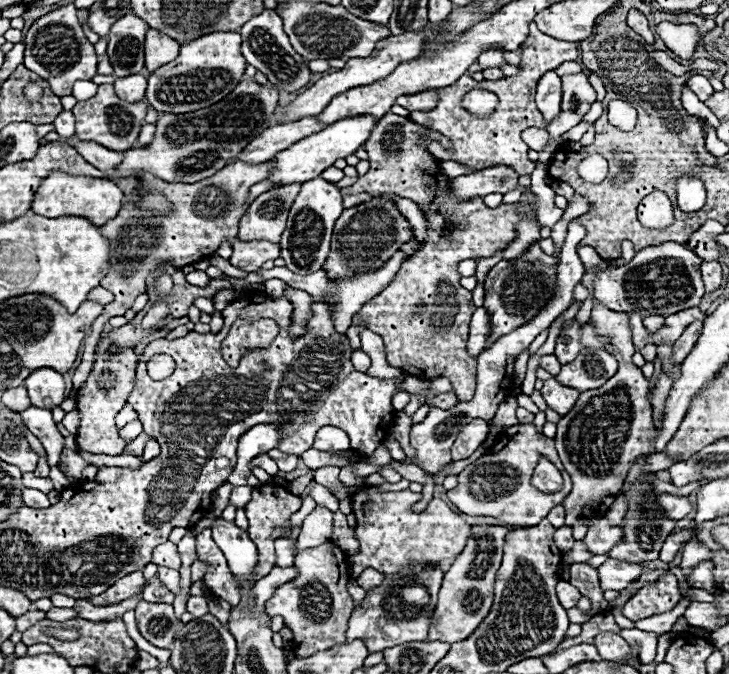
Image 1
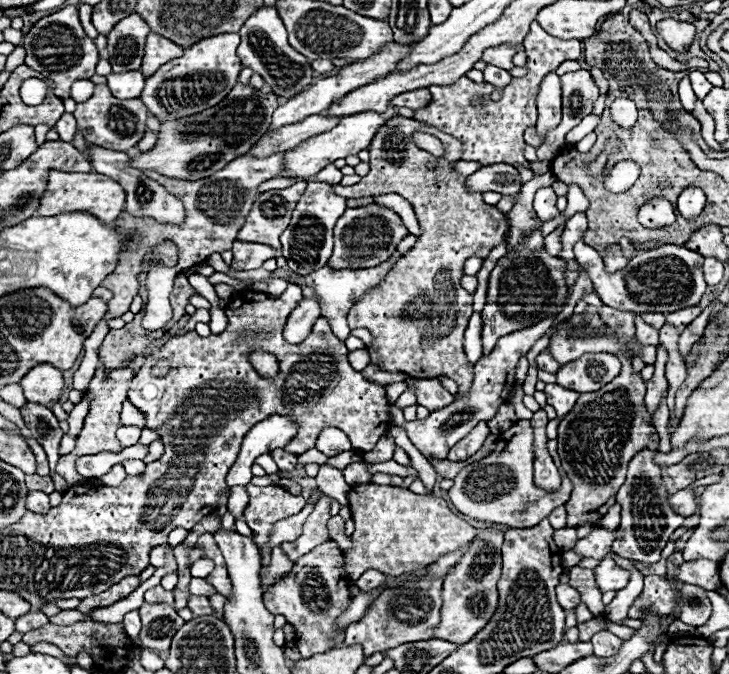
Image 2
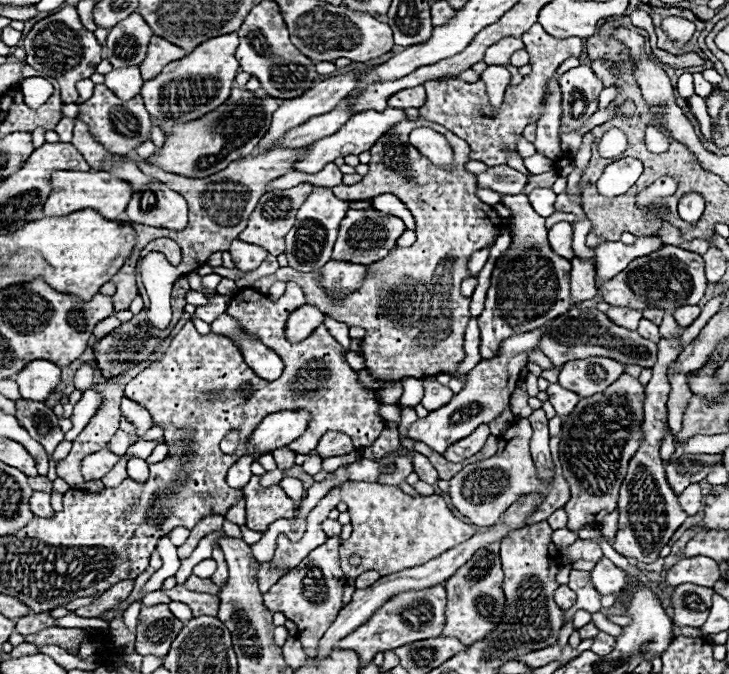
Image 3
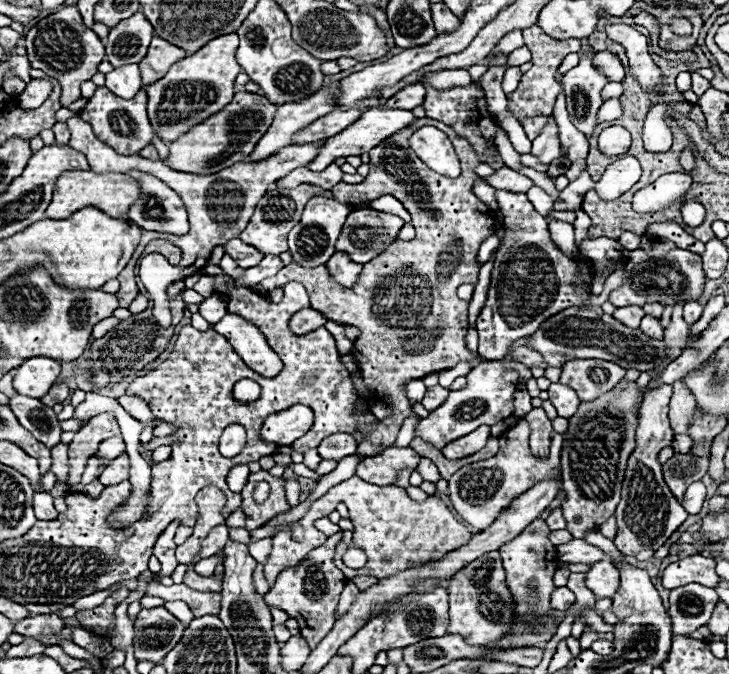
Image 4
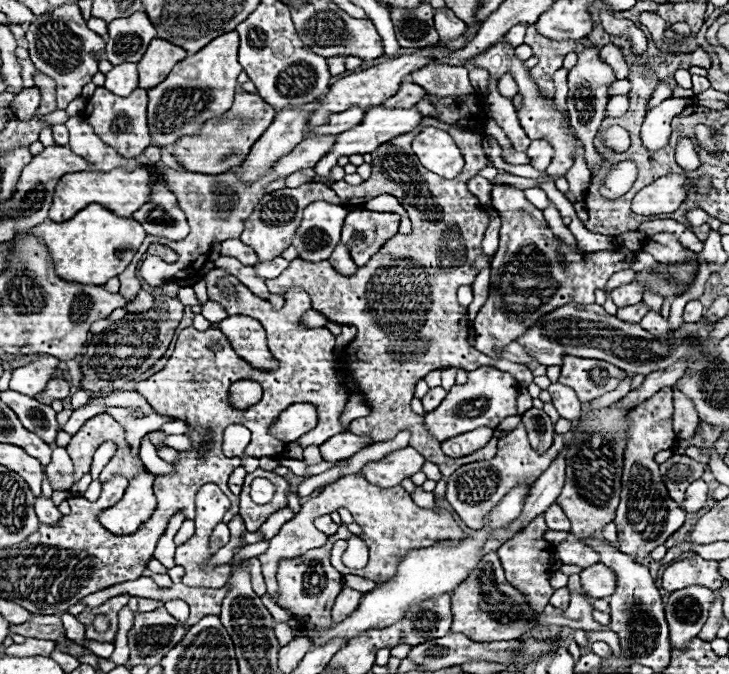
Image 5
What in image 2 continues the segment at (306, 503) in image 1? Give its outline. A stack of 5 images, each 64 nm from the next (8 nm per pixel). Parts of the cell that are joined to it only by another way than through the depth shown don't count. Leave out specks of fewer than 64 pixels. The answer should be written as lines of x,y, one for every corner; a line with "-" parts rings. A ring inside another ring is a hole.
308,502
296,516
290,516
290,518
282,520
282,524
284,524
286,530
284,530
284,534
272,534
270,536
270,546
274,548
280,542
288,542
288,540
298,538
298,534
302,534
302,522
308,518
308,514
312,512
312,508
314,508
314,504

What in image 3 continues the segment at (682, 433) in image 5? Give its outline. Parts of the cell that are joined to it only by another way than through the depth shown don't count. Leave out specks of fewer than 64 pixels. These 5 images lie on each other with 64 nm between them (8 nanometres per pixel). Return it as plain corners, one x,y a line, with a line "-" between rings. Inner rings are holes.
684,372
670,374
670,384
672,384
672,390
668,396
668,426
670,426
672,434
676,434
682,428
684,408
688,406
692,392
688,388
688,374
684,374

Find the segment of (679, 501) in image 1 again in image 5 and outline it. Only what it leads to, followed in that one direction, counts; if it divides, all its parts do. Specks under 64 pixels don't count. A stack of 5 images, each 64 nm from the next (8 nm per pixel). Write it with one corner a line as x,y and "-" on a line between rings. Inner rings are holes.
696,480
688,486
686,490
686,500
684,500
684,510
686,512
698,512
708,498
708,486
704,480

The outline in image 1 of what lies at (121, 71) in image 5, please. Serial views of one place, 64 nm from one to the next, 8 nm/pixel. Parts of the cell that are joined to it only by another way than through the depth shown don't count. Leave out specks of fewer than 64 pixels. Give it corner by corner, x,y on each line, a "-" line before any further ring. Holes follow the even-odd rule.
130,74
126,78
116,78
116,94
126,102
140,102
146,94
146,78
142,74

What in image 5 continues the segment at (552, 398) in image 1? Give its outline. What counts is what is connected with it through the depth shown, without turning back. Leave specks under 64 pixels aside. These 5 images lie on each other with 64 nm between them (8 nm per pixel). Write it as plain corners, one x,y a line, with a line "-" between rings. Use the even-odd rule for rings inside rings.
556,382
548,386
548,392
552,396
552,404
556,406
560,418
566,418
566,420
580,418
580,400
574,394
574,390
570,390
570,386
562,386
560,382

